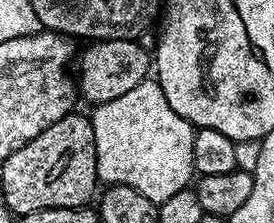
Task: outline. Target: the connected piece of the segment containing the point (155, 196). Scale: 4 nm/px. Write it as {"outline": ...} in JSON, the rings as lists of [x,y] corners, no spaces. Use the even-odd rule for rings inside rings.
{"outline":[[[159,83],[134,85],[122,97],[99,104],[93,111],[96,112],[91,112],[90,118],[96,146],[96,177],[101,184],[129,186],[159,205],[193,182],[197,128],[170,109]]]}

